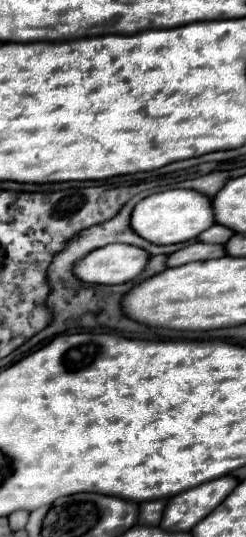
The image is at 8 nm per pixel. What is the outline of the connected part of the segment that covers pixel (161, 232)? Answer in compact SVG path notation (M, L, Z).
M165 190L143 198L131 212L131 228L153 244L179 244L195 240L201 232L215 224L211 198L195 190Z

